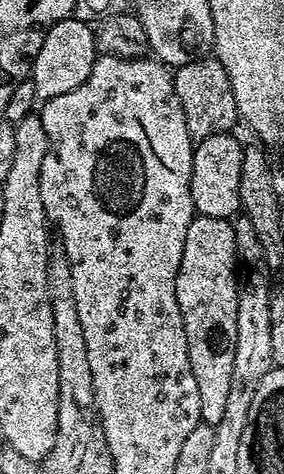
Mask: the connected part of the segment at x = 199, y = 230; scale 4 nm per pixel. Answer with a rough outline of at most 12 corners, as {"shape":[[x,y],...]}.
{"shape":[[193,215],[176,297],[200,418],[222,421],[238,339],[233,221]]}

